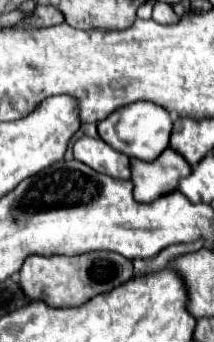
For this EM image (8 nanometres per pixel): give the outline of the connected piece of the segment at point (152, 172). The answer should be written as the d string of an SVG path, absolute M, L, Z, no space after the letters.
M167 148L153 162L131 158L129 166L137 202L151 202L163 194L175 192L179 188L179 180L191 172L189 162L173 148Z

